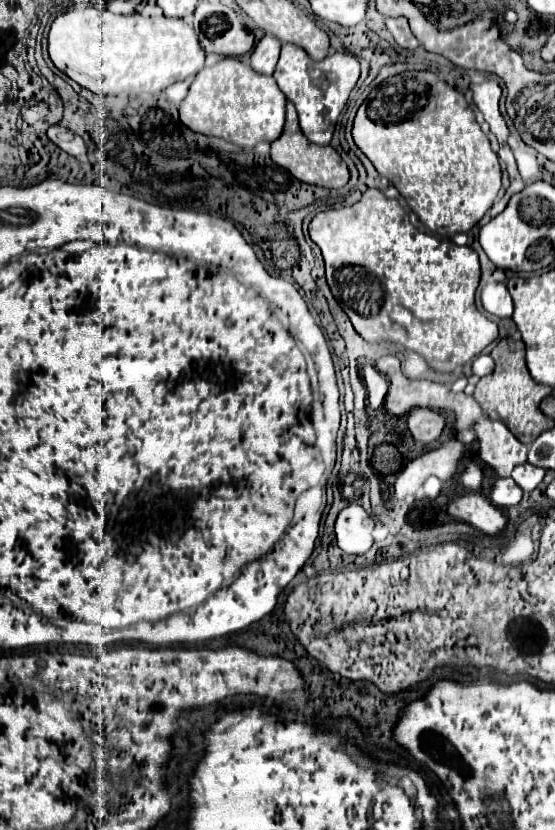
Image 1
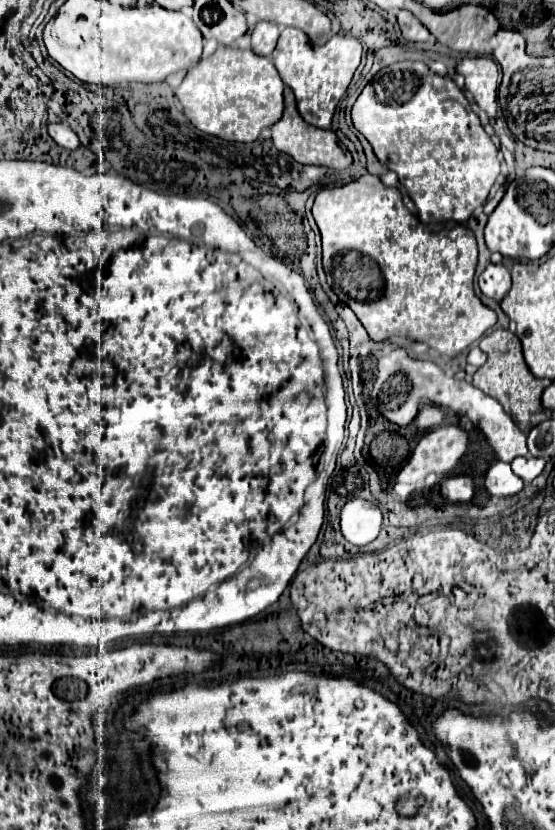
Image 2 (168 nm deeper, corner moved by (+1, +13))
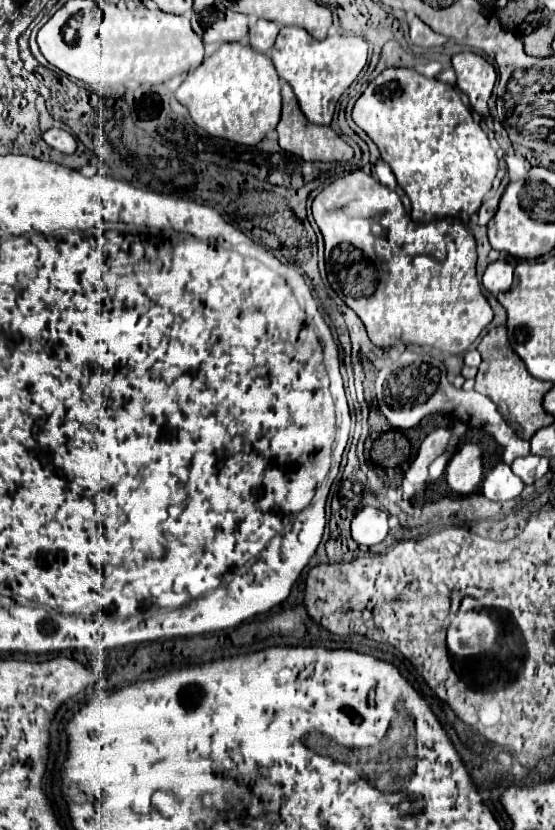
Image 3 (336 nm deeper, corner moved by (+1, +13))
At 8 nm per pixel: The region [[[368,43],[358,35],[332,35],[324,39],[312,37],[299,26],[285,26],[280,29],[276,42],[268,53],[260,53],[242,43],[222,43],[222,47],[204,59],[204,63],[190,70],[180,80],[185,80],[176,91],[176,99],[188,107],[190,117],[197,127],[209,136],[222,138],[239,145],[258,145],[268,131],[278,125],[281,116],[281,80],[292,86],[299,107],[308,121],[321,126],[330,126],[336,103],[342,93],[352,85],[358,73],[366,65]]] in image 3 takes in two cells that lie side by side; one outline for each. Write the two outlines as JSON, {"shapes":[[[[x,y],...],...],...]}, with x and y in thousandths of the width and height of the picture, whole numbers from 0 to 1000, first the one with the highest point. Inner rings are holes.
{"shapes":[[[[514,31],[505,35],[494,51],[488,71],[503,94],[526,104],[555,146],[595,152],[609,119],[659,78],[659,64],[663,52],[645,42],[598,42],[575,48],[546,33]]],[[[400,52],[400,57],[368,71],[368,76],[342,84],[324,96],[333,96],[317,110],[317,119],[339,129],[342,141],[355,153],[377,164],[400,166],[431,175],[465,175],[483,158],[501,151],[506,140],[506,94],[503,94],[490,75],[490,59],[483,64],[468,64],[436,52]]]]}

